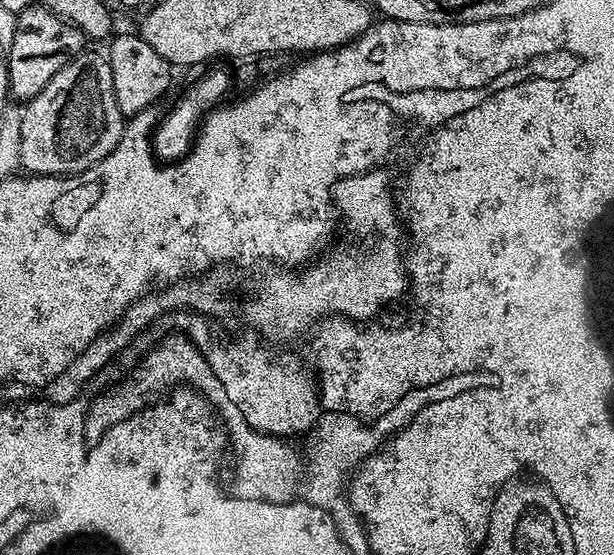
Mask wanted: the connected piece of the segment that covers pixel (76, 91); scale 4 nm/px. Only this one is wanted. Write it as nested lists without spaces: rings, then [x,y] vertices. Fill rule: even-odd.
[[[81,54],[74,57],[50,82],[42,94],[27,101],[22,108],[22,146],[20,159],[25,173],[33,176],[76,176],[85,172],[90,166],[102,162],[122,138],[126,118],[118,110],[118,102],[114,98],[114,78],[103,55],[88,56]]]

